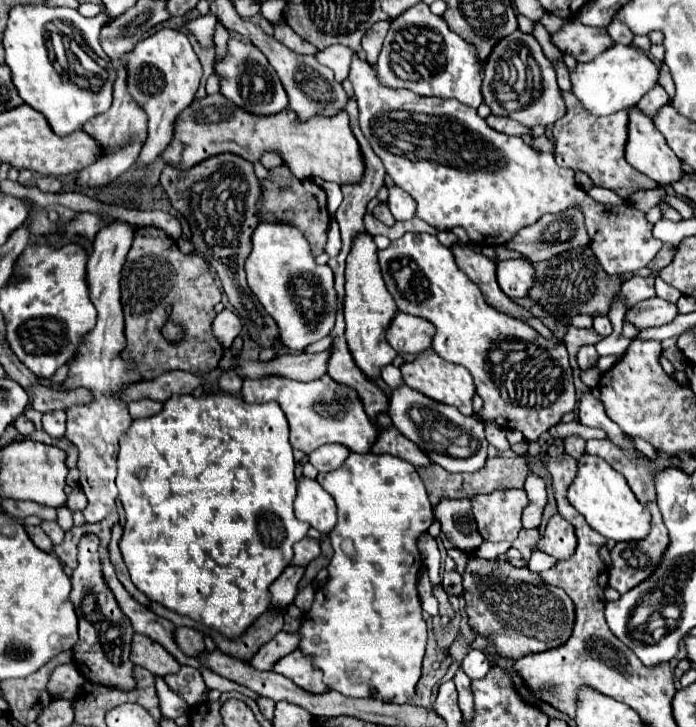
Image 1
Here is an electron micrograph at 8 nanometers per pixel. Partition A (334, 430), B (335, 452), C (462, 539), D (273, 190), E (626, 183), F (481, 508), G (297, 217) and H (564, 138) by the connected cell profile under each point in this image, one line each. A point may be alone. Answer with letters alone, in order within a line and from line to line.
A
B
C
D G
E H
F

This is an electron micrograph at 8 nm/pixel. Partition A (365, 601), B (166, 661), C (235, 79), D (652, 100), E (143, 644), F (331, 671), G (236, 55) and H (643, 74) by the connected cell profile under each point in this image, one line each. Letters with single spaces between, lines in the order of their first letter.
A F
B E
C G
D
H

